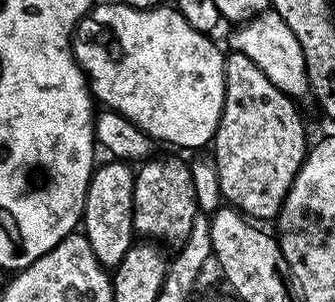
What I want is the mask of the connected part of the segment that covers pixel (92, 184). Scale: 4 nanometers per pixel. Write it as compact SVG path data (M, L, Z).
M108 160L108 163L101 167L99 165L93 171L88 181L84 204L81 207L80 224L84 237L94 251L94 256L107 270L115 269L134 244L136 234L132 222L134 178L135 173L127 163Z

